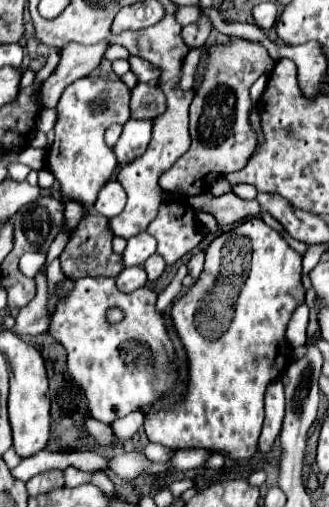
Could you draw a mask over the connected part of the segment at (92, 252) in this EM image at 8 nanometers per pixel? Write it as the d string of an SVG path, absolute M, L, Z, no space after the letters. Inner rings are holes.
M89 213L87 217L81 219L81 223L77 225L77 229L73 231L73 237L69 241L69 245L65 247L65 251L61 253L61 269L63 273L77 281L79 277L97 277L97 275L119 275L123 271L123 257L113 253L111 249L111 241L113 241L113 233L109 229L109 219L97 213Z

